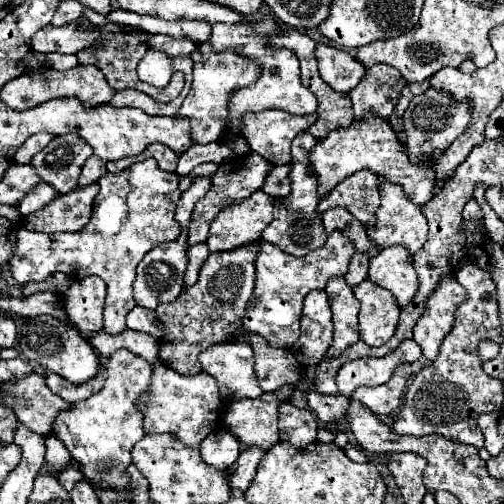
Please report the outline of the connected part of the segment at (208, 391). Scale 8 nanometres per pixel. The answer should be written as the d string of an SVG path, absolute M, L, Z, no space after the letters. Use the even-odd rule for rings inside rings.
M163 362L155 364L151 388L147 394L139 398L139 410L145 414L143 420L145 432L147 434L171 432L187 446L197 446L215 430L221 406L223 402L219 398L219 386L215 384L213 376L207 376L207 372L195 376L179 376L173 368L167 368Z

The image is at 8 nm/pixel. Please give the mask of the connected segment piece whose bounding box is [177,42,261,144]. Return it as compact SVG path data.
M209 42L199 44L197 50L191 54L191 60L193 60L193 86L183 106L179 108L177 116L187 118L191 122L191 140L195 140L195 144L209 144L219 140L223 132L231 92L239 86L251 86L259 78L261 68L255 64L255 60L237 56L231 50L217 54L211 50Z

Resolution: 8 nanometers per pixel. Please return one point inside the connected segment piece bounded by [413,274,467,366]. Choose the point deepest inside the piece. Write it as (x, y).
(435, 324)

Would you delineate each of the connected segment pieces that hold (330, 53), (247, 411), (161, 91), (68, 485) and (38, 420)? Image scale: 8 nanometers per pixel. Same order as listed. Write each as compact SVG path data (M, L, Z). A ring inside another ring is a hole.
M317 44L317 60L321 78L337 92L347 94L365 74L365 66L361 62L329 44Z
M283 386L255 400L243 398L231 402L223 412L223 422L243 446L257 446L269 450L273 448L273 444L279 442L279 430L277 430L279 402L291 396L291 392L293 390L289 386Z
M117 34L115 40L111 40L111 42L107 42L107 44L101 44L101 46L97 46L97 48L81 50L81 52L77 54L77 60L79 60L79 64L93 64L93 66L97 66L97 68L103 72L105 80L109 82L109 86L111 86L113 90L135 88L135 90L145 92L147 96L151 96L151 98L155 98L155 100L161 100L161 102L171 102L173 98L177 98L177 94L179 94L181 88L183 88L183 74L175 74L175 76L171 78L169 86L165 86L165 88L149 86L149 84L141 82L139 76L137 76L137 64L139 64L139 60L141 60L143 54L145 54L145 42L139 40L139 36Z
M67 468L67 470L63 470L61 476L59 476L59 482L61 482L61 486L63 486L65 490L71 490L79 480L81 480L81 472L79 472L77 468Z
M37 374L27 376L17 384L5 384L1 396L3 404L7 404L15 412L19 422L41 436L53 434L53 424L57 414L73 406L55 396L47 388L45 378Z

